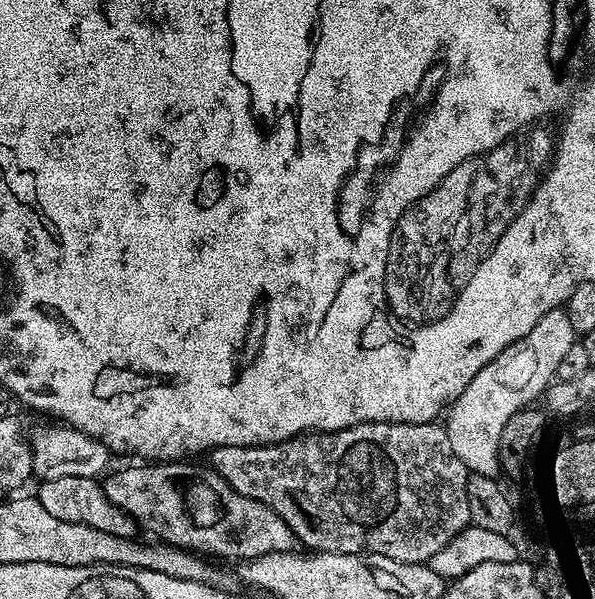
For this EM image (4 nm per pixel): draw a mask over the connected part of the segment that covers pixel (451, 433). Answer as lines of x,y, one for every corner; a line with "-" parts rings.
559,308
540,316
536,328
518,342
514,342
500,356
496,356
466,385
464,392
450,403
444,418
446,435
452,443
452,452
460,456
471,474
483,474
497,479
500,474
498,453
500,436
514,414
527,409
545,395
555,381
561,361
576,342
572,320
565,309

